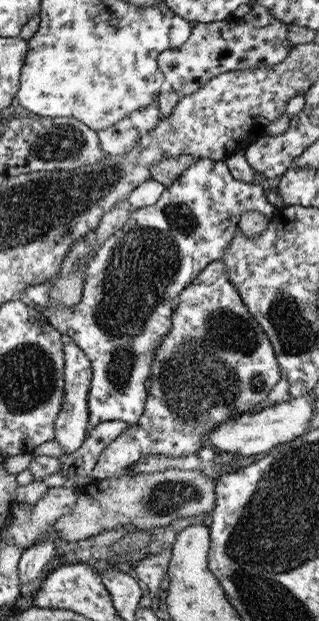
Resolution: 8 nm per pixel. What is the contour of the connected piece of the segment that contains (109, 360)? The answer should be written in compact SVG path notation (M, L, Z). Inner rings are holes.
M200 158L194 160L189 169L186 169L174 183L165 188L157 203L131 210L122 227L101 243L101 247L85 265L79 267L79 260L85 260L83 254L91 248L91 245L87 245L85 241L87 234L71 245L71 251L65 255L61 269L55 277L51 277L45 283L25 287L25 291L21 293L21 301L39 310L41 314L45 314L45 318L49 319L52 326L56 327L60 333L68 333L89 358L93 377L91 387L89 387L89 397L87 397L90 422L88 431L99 423L110 420L123 421L129 426L138 423L145 409L145 399L149 395L147 382L151 377L149 373L151 361L161 341L171 329L172 313L179 294L201 273L204 267L222 259L229 242L233 240L242 213L247 210L259 210L271 219L275 209L277 207L269 203L262 186L235 179L225 160ZM75 267L85 272L81 301L75 307L53 309L49 305L49 290L53 282L57 280L59 274L69 274Z

